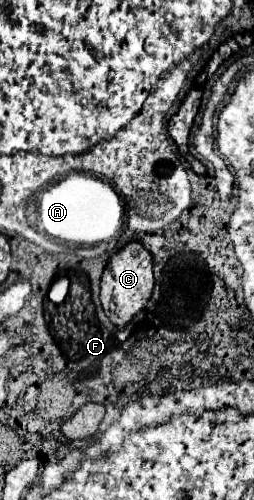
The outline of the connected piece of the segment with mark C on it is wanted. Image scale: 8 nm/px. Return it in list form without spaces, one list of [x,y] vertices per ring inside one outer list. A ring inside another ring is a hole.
[[[139,241],[127,243],[121,251],[111,255],[101,277],[101,305],[109,321],[125,327],[141,309],[145,309],[153,291],[153,257]]]

